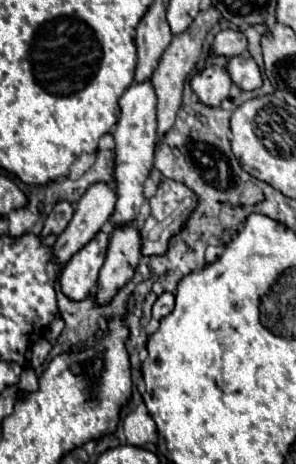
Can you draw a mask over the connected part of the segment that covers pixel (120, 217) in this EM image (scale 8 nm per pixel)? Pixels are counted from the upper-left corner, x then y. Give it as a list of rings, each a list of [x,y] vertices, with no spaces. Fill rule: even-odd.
[[[132,83],[124,95],[120,97],[120,119],[112,131],[114,137],[114,183],[116,183],[116,209],[112,213],[112,223],[116,227],[128,225],[138,219],[140,207],[146,203],[144,197],[144,181],[150,175],[154,147],[156,147],[156,95],[152,91],[152,83]]]

